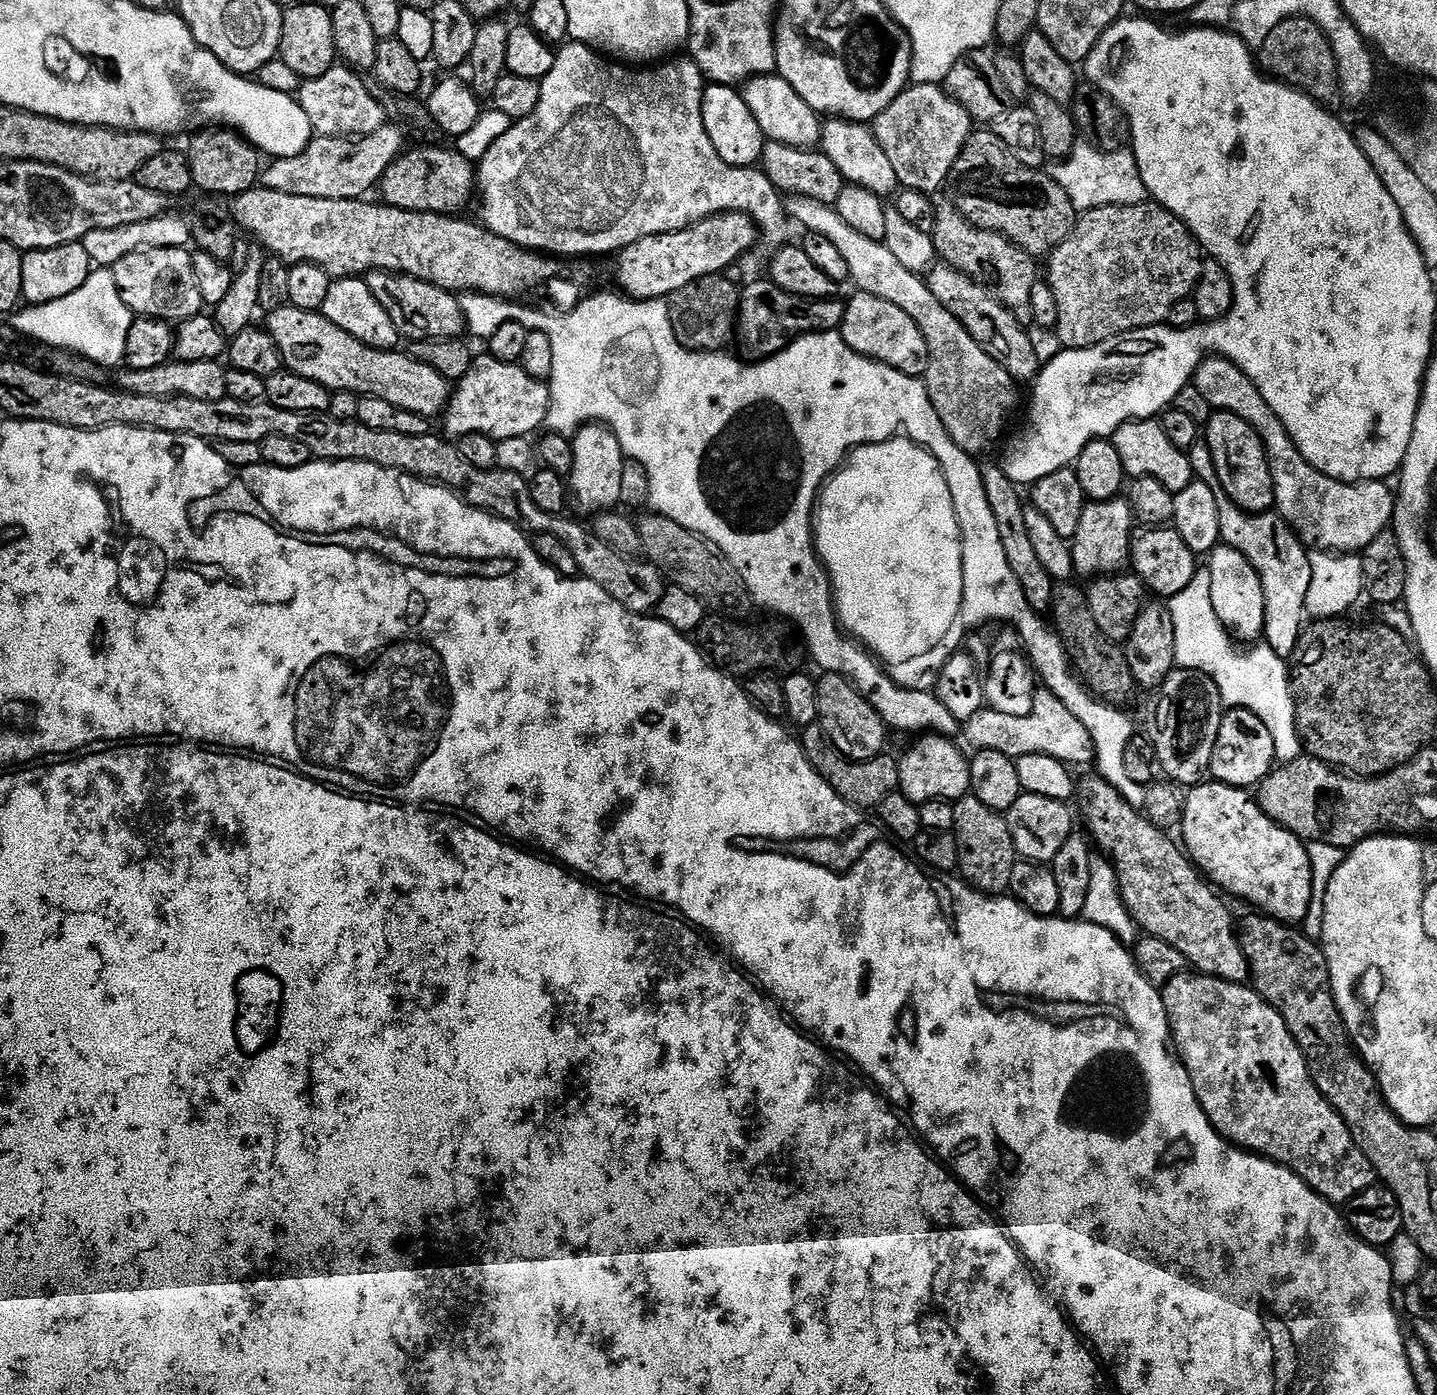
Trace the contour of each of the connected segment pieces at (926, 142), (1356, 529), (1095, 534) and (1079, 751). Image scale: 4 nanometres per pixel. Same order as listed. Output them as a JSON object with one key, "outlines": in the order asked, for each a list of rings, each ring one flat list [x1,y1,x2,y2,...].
{"outlines":[[[912,84,871,121,870,127,886,150,897,181,913,192,936,194,949,183,952,167,972,137,974,121,940,84]],[[1210,356,1200,364,1200,368,1194,377,1194,388,1202,394,1203,398,1213,409,1238,414,1250,426,1256,428,1256,432,1264,440,1267,448,1268,460,1271,462,1271,470,1275,478,1275,500,1279,515,1296,531,1305,547,1315,551,1329,551,1334,554,1356,554,1378,534,1382,534,1392,524,1393,514,1396,511,1396,500,1393,489,1388,488,1385,481,1363,481,1357,484,1349,481,1332,479,1322,474,1316,467,1310,466,1296,448,1296,444,1288,436,1288,431,1282,426,1282,422,1270,410,1266,398,1262,398,1261,391,1249,376,1241,371,1236,364,1230,363,1224,357]],[[1127,499,1098,500,1085,503,1082,510,1082,522,1070,541,1075,575,1087,578,1103,578,1121,571,1123,564,1129,563,1134,539,1134,517,1132,505]],[[1050,691,1046,696,1040,696,1040,704,1033,704,1032,713,1026,717,1010,716,996,713,989,708,983,708,972,716,964,726,969,742,977,751,998,750,1012,759,1020,759,1026,754,1046,754,1058,758,1069,766,1075,764,1093,763,1095,744,1091,740,1090,730,1082,726,1078,718,1074,718,1066,706,1059,702]]]}

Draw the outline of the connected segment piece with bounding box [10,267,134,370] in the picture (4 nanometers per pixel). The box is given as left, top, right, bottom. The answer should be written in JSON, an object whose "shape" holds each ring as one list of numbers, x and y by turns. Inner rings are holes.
{"shape":[[97,267,88,275,86,282,82,282,82,286,74,290,74,294,66,294,66,298,58,298,54,302,21,307,12,318,10,326,15,332,19,332,21,337,37,344,46,344,49,348,65,348,83,356,85,360,93,360,104,368,116,370,124,364,126,338,130,334,134,313,128,309,126,302,122,302,122,294,118,294,118,282,114,282,111,268]]}

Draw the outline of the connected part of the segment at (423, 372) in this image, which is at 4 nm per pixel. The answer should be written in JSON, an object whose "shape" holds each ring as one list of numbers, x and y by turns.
{"shape":[[294,307,267,313,266,330,280,351,283,367,310,378,329,392,354,392,361,398,376,396,390,406,410,410,419,416,439,417,452,399,453,385,438,370,430,370,407,351,372,348,358,338,346,334,320,312,307,312]]}

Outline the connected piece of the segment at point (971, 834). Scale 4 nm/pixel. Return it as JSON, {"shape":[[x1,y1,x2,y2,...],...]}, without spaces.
{"shape":[[971,794,955,801,954,807,954,839,960,849,959,875,971,887,986,892,989,896,1007,893,1011,889,1014,866,1018,862,1014,838,1007,819]]}

